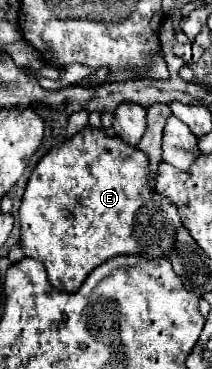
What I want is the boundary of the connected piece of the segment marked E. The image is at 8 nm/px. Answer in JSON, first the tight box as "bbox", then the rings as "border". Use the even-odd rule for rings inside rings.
{"bbox":[20,128,182,292],"border":[[[84,128],[70,140],[50,148],[36,164],[28,180],[20,206],[20,246],[24,256],[40,260],[46,268],[48,282],[62,292],[78,292],[86,276],[118,254],[140,254],[146,258],[168,256],[176,228],[182,226],[176,206],[156,190],[148,190],[148,160],[146,156],[124,144],[120,138],[110,138],[104,130]]]}

